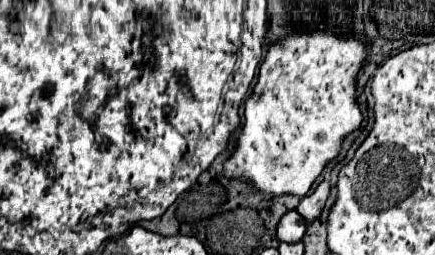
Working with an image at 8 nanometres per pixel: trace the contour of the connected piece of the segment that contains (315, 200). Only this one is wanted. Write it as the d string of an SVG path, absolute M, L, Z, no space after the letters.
M324 179L310 195L306 195L306 197L300 201L300 205L296 207L296 211L298 211L306 221L314 221L314 219L320 215L324 203L326 203L326 199L328 199L328 193L330 193L330 183Z

